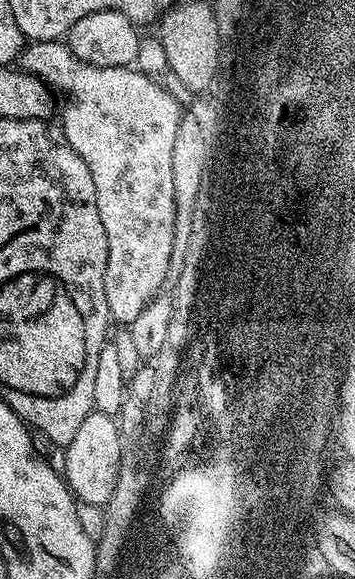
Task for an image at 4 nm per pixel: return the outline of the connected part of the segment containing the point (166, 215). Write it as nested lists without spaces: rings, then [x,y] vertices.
[[[60,39],[25,44],[19,53],[18,65],[24,72],[39,77],[53,90],[61,89],[68,96],[58,125],[64,130],[64,138],[70,143],[70,147],[74,147],[74,151],[82,155],[94,179],[98,215],[102,219],[104,242],[108,248],[108,252],[104,254],[102,274],[108,312],[113,318],[136,317],[140,312],[143,314],[148,303],[160,292],[168,261],[171,259],[176,215],[171,152],[182,114],[180,102],[158,82],[139,73],[136,67],[91,65],[78,59],[78,55],[74,55],[74,51],[70,51],[67,44]]]

